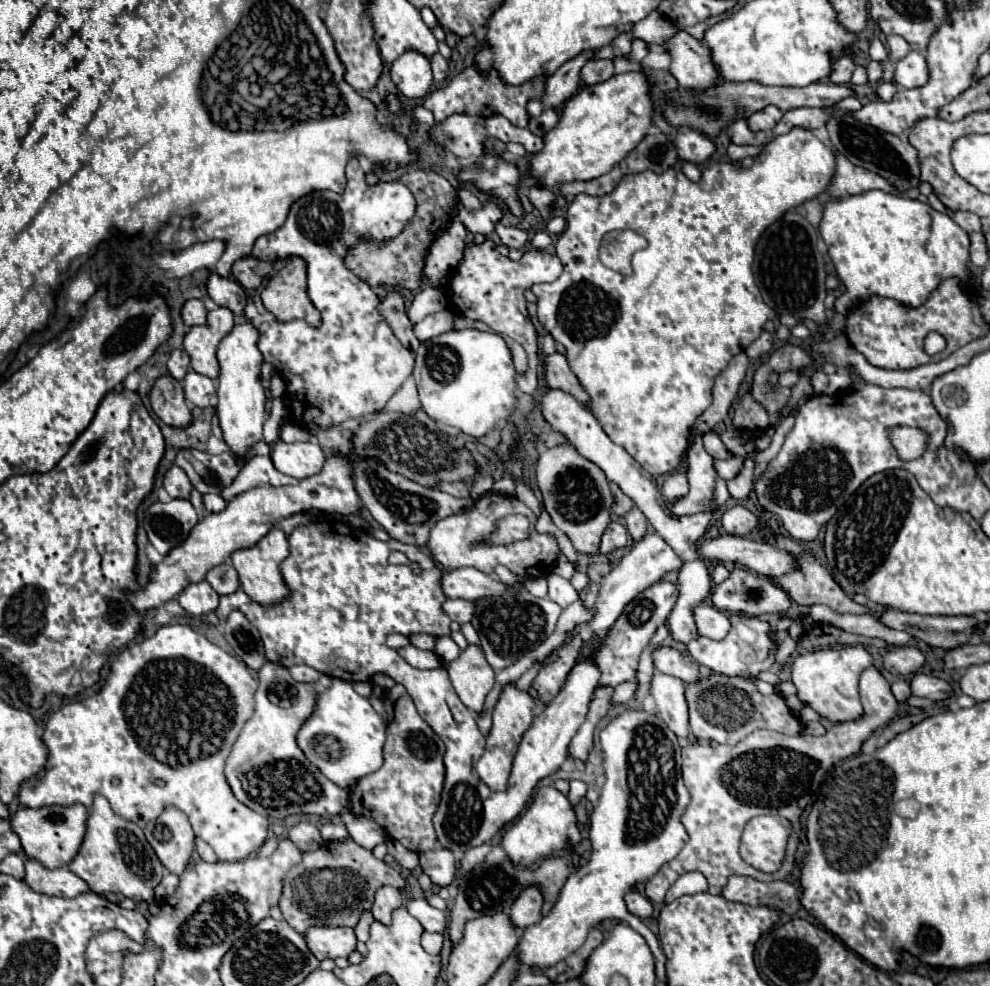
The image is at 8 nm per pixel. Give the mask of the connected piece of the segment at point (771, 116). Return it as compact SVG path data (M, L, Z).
M768 105L756 113L752 113L752 117L748 119L748 125L752 131L772 131L774 125L780 121L782 111L774 105Z

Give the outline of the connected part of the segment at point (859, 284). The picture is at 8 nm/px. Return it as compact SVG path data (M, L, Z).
M878 189L834 199L826 203L818 231L846 287L834 304L834 310L844 316L870 295L888 297L906 307L920 307L942 279L956 275L962 281L968 279L968 233L946 213L934 211L917 199Z

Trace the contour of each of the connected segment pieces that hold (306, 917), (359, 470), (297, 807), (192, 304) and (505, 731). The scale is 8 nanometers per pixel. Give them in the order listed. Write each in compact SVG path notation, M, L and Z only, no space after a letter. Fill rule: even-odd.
M352 839L322 845L314 853L304 853L302 863L292 867L284 879L284 893L280 899L280 911L284 921L292 925L300 935L310 927L356 927L360 913L372 907L374 895L380 887L392 885L404 889L406 881L398 869L376 859L372 851L356 845ZM330 869L330 871L320 871Z
M368 459L368 461L354 461L354 479L356 479L356 491L360 499L364 501L366 509L372 513L372 517L388 531L388 535L400 543L424 547L430 535L430 529L444 517L462 513L464 509L472 507L472 499L458 499L438 489L426 489L414 481L404 479L402 475L390 473L380 461Z
M270 661L258 671L258 681L260 683L254 695L256 711L246 721L226 761L226 779L236 799L256 813L274 819L284 819L296 813L320 817L346 813L350 803L348 793L328 781L296 745L298 729L316 709L318 693L314 685L294 681L286 667ZM252 769L258 769L260 781L250 781L254 775L246 777L246 773Z
M190 299L184 303L182 307L182 319L188 327L194 327L194 325L204 325L206 323L206 307L200 299Z
M508 685L502 691L502 695L492 711L492 729L486 739L486 751L480 757L480 761L476 763L476 773L494 791L504 791L508 787L512 759L516 755L522 735L526 733L526 729L532 723L532 707L534 707L534 699L530 697L530 693L520 693L514 685Z

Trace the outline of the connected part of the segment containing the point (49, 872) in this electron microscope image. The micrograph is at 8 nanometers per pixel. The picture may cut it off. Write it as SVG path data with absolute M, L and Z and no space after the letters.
M26 859L26 877L24 881L38 893L48 893L56 897L78 897L80 893L88 893L88 883L76 877L68 867L46 869L40 861Z

